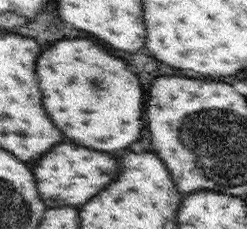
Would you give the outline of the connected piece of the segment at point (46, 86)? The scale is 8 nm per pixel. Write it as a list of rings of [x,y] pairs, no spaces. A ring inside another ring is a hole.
[[[91,39],[55,41],[37,59],[37,81],[47,115],[73,143],[111,153],[113,149],[127,149],[141,137],[145,115],[143,87],[137,75],[129,71],[129,65],[119,57],[115,59],[107,47],[99,47]],[[97,83],[101,83],[101,93],[95,91]]]

